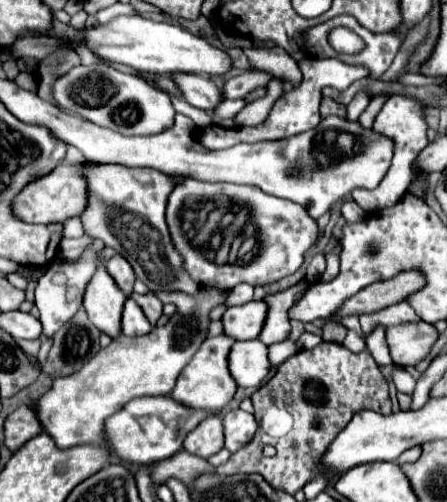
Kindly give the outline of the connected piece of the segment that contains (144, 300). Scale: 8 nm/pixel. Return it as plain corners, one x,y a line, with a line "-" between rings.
131,294
131,298
135,298
135,302
143,308
143,312
149,318
151,326
157,326
157,320
163,316
163,304
161,304
161,300
155,294
145,294
145,296

